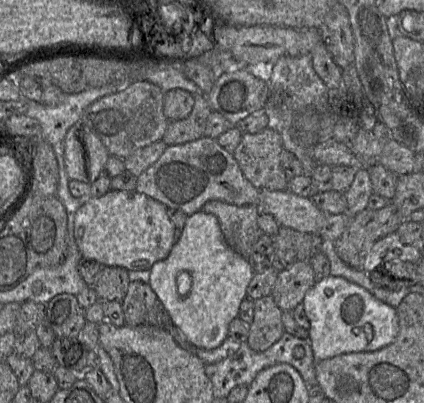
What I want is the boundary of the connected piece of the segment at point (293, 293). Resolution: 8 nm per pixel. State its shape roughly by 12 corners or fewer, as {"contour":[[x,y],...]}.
{"contour":[[310,262],[279,271],[271,295],[293,311],[316,281]]}

